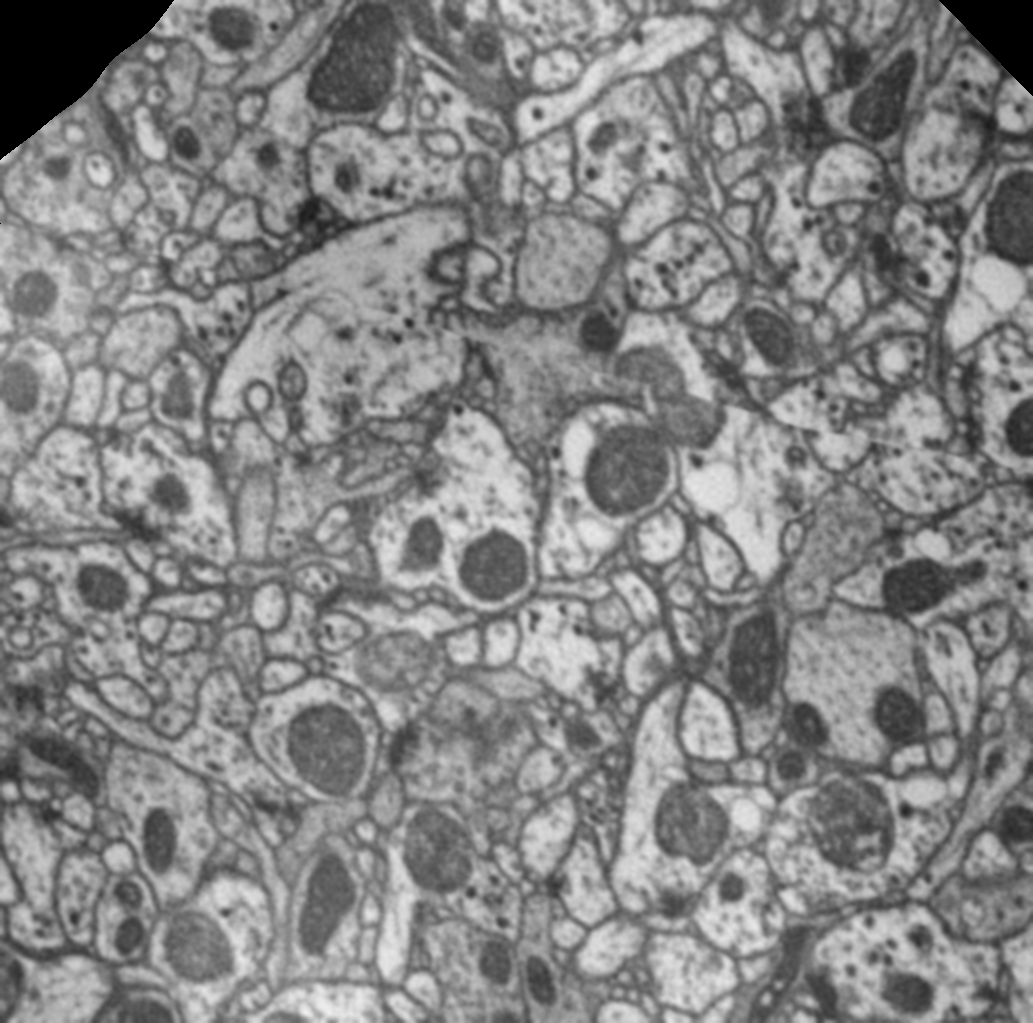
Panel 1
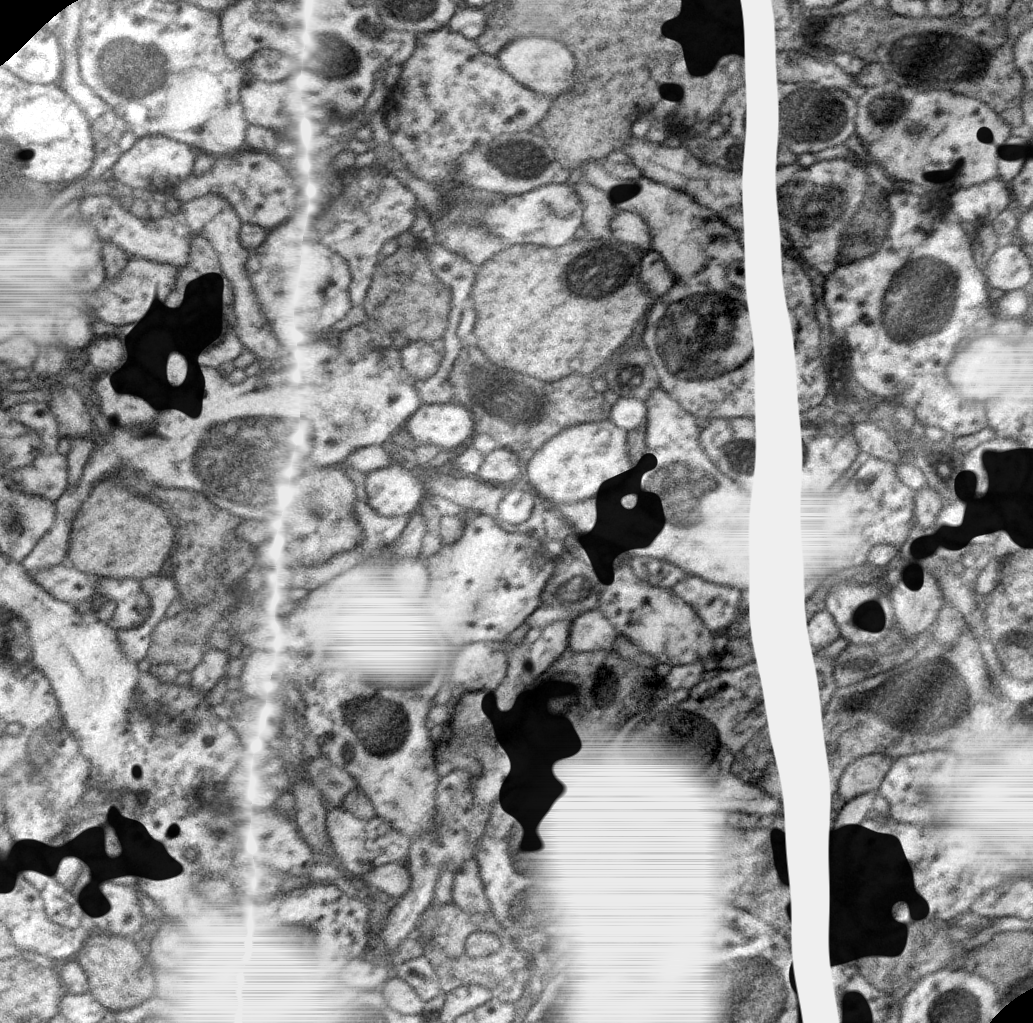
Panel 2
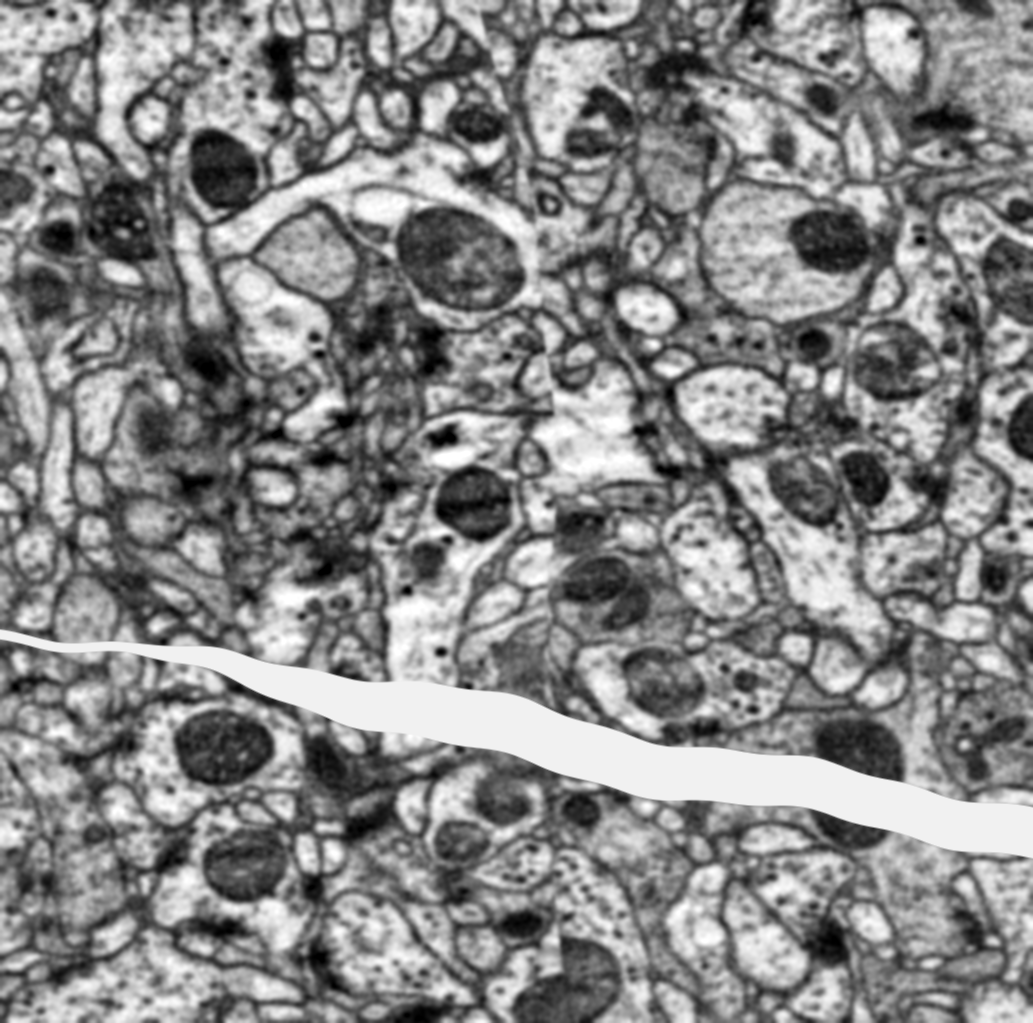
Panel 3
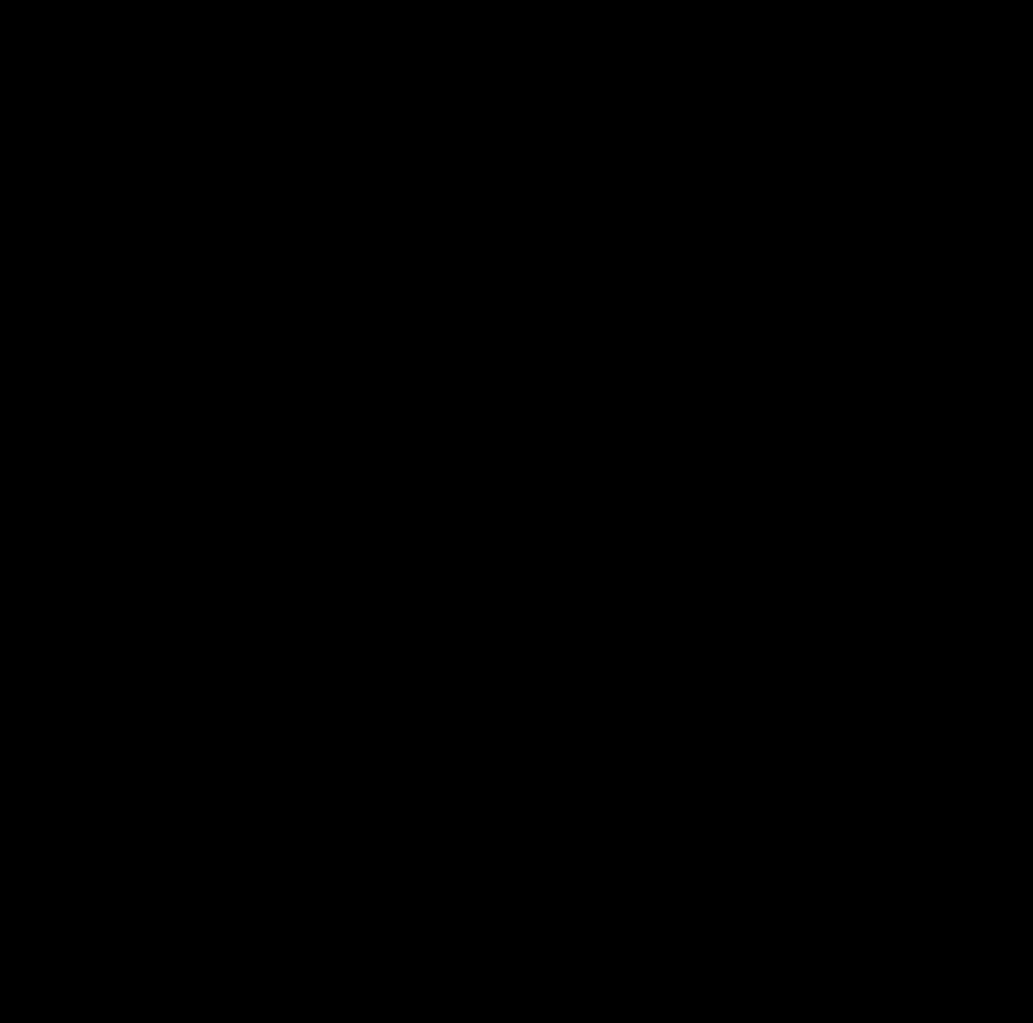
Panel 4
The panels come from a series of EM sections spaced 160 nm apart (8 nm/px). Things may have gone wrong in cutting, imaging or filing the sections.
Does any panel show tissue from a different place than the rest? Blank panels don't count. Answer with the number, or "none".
none

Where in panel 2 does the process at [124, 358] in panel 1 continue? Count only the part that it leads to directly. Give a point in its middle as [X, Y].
[122, 975]

